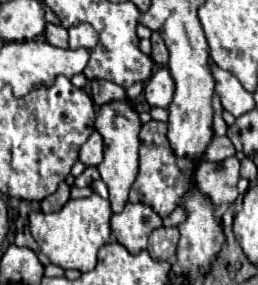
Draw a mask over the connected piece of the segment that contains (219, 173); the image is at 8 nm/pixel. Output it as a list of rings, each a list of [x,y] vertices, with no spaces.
[[[228,157],[222,161],[208,161],[196,169],[196,183],[202,193],[206,193],[214,205],[234,203],[238,197],[236,183],[240,179],[240,161]]]

